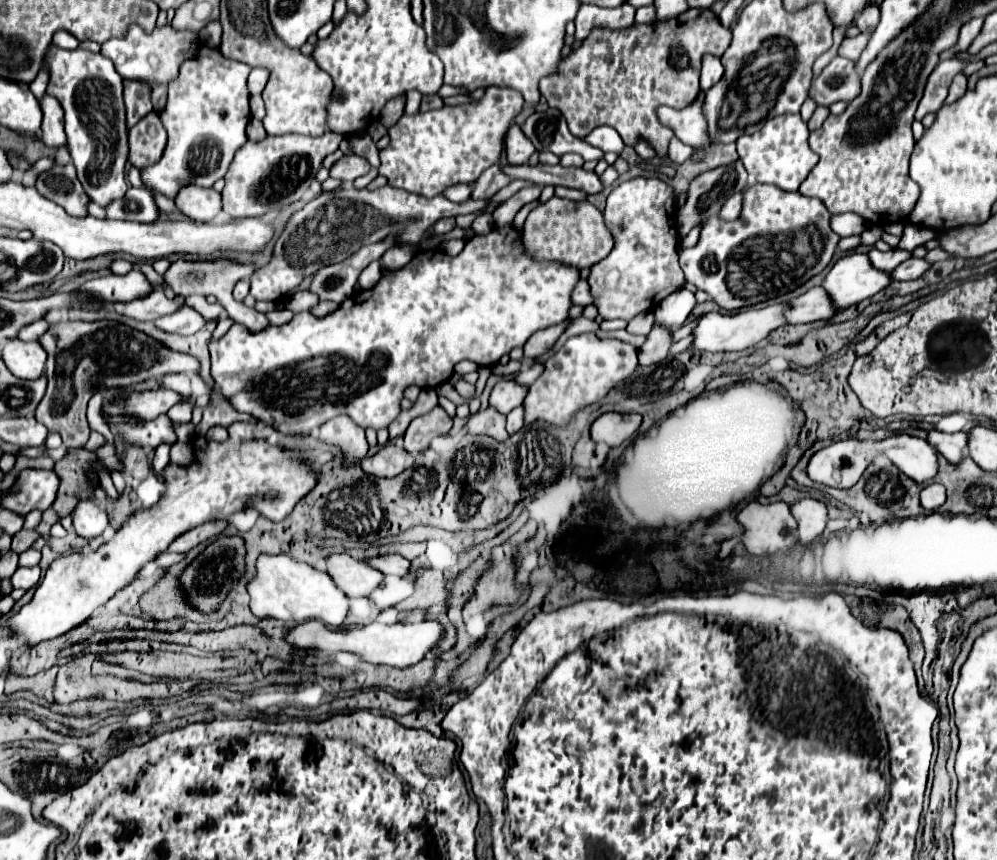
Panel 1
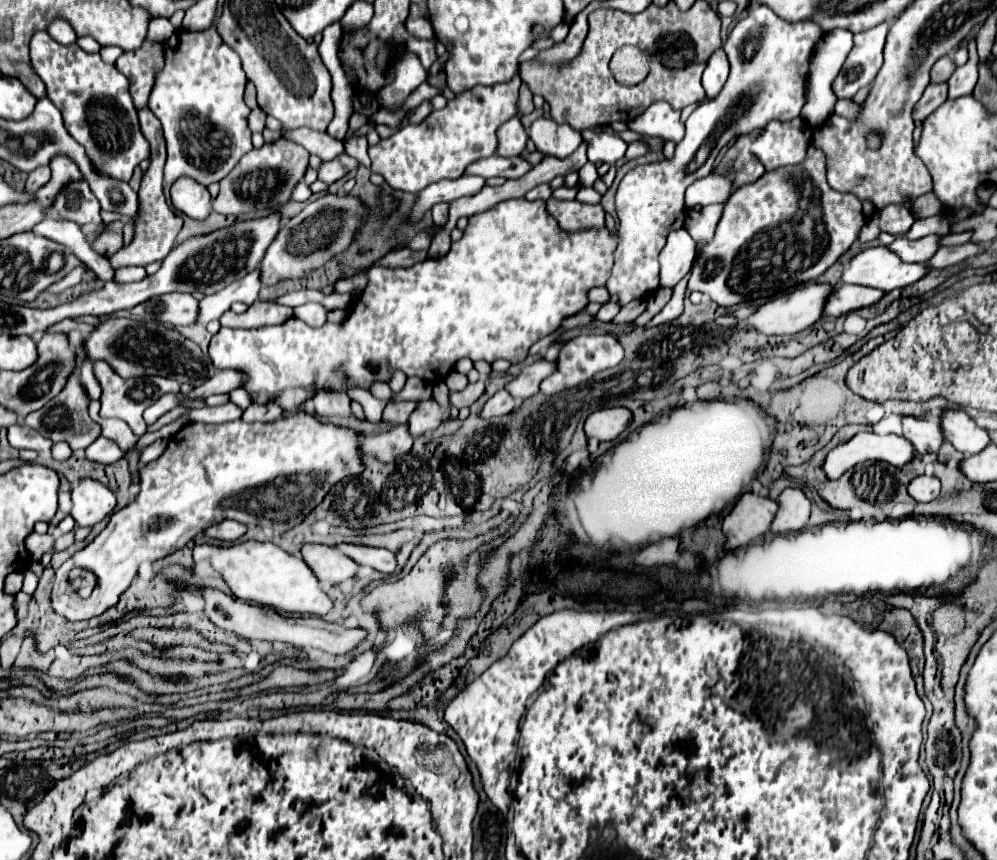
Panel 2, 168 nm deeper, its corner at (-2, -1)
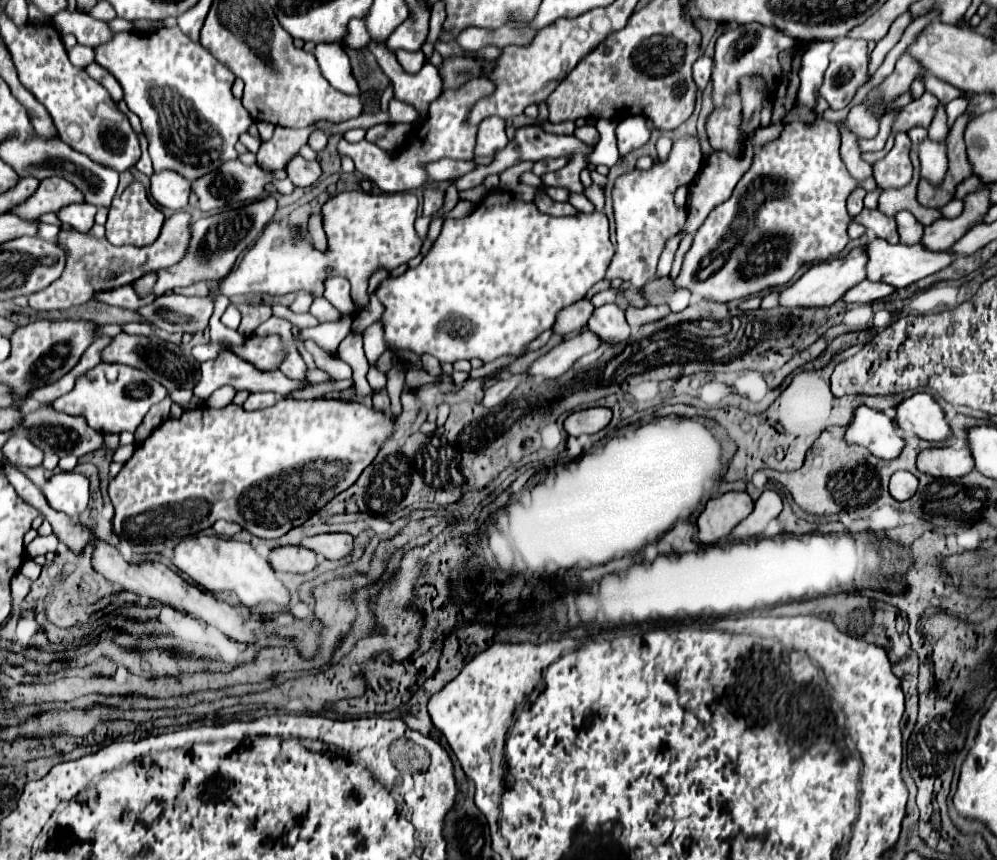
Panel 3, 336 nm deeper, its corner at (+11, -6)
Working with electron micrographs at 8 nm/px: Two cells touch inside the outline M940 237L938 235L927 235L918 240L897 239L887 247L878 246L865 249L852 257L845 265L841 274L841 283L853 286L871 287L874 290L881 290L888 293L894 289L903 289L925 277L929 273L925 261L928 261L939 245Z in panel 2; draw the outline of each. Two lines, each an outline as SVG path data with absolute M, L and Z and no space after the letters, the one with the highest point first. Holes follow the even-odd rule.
M927 235L918 240L895 238L895 241L887 245L887 248L904 263L925 263L941 246L940 239L938 235Z
M887 247L865 249L852 257L841 274L841 283L871 287L888 293L903 289L929 273L925 263L904 263Z

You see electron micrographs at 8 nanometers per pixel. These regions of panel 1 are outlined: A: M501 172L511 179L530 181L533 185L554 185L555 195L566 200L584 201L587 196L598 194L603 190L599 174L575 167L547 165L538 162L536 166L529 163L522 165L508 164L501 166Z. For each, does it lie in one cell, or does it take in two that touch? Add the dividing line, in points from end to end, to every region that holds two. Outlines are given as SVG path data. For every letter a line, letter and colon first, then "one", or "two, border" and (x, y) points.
A: two, border (555, 186), (573, 187), (589, 194)

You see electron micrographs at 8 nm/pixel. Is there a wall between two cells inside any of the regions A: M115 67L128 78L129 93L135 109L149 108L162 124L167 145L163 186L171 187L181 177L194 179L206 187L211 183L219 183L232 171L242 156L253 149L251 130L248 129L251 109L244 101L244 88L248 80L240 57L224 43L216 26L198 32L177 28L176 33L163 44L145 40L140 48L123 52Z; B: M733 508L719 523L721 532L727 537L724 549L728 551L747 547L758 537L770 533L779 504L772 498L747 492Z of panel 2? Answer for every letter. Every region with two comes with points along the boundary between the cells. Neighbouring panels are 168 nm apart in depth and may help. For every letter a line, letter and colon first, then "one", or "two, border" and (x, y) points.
A: two, border (163, 44), (162, 59), (164, 63), (155, 74), (147, 107)
B: one

